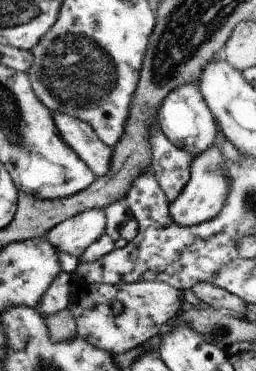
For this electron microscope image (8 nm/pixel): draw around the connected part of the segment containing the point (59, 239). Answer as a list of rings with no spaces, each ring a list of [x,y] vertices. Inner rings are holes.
[[[93,208],[63,220],[46,236],[59,252],[80,258],[91,244],[104,236],[106,224],[105,209]]]

